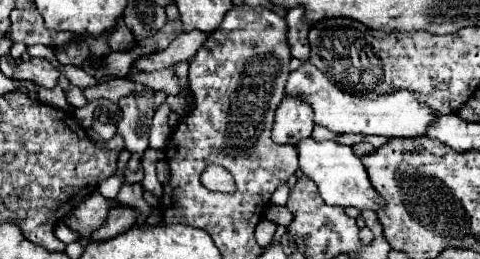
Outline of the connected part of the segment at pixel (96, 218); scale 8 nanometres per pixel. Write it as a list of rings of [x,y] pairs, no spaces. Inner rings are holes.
[[[92,192],[70,212],[70,218],[64,218],[64,224],[80,238],[88,240],[88,236],[102,226],[112,204],[116,204],[116,200],[108,200],[100,192]]]

